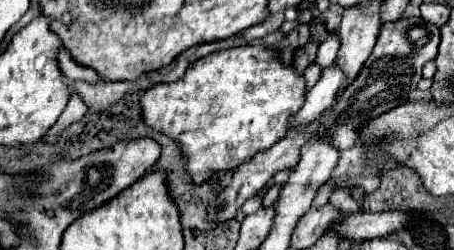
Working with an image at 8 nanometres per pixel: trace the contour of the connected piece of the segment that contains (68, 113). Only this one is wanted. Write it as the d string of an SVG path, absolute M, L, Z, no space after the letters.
M73 93L71 95L71 99L69 99L69 103L67 103L67 107L65 107L65 111L61 113L61 119L57 119L57 123L51 127L51 131L45 135L45 141L47 143L55 143L57 141L57 135L69 125L69 123L73 123L73 121L79 121L83 115L87 113L87 105L81 101L81 95L77 93Z

